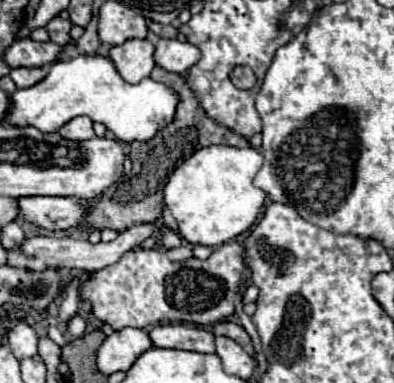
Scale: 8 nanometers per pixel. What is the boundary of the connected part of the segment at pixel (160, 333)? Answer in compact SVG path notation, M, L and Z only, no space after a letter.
M159 324L149 328L149 338L157 348L177 348L193 352L215 352L215 336L209 330L185 324Z

